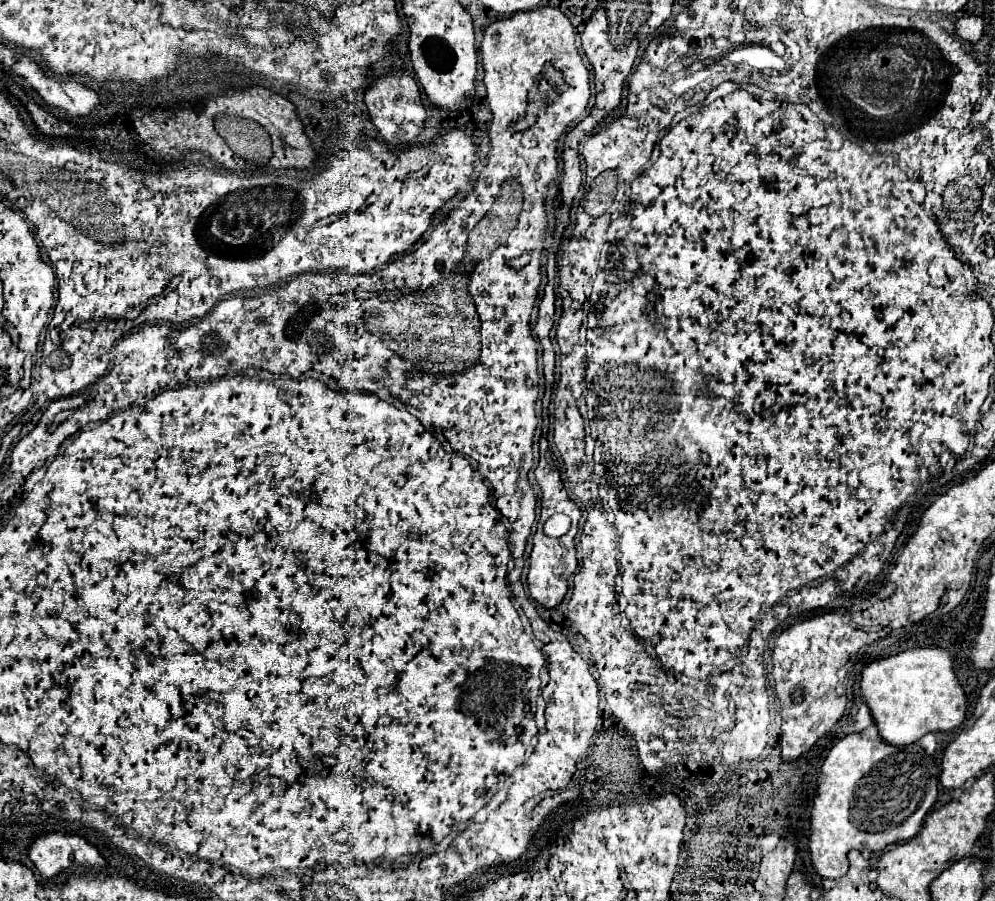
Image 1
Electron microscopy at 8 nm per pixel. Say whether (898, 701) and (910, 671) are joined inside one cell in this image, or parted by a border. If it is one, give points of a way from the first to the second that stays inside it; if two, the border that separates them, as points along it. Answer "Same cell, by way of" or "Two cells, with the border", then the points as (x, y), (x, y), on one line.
Same cell, by way of (902, 685)

